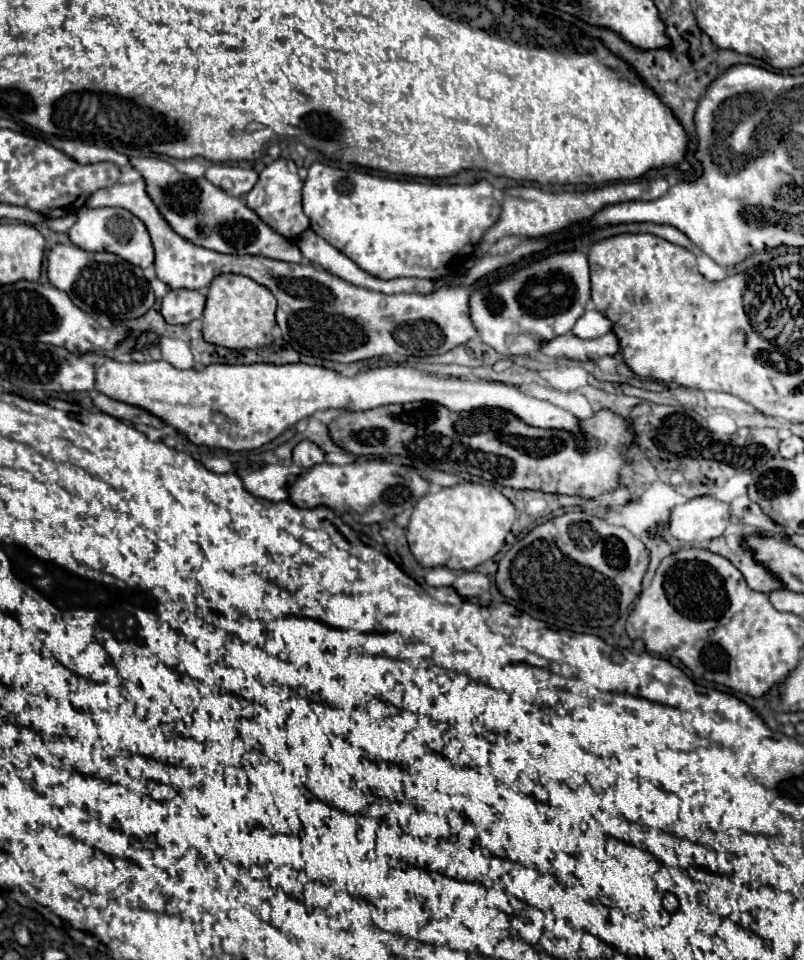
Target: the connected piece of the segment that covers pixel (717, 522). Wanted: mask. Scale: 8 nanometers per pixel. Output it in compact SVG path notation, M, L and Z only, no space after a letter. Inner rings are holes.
M700 496L676 506L668 518L668 532L680 542L712 540L724 534L732 520L730 506L712 496Z

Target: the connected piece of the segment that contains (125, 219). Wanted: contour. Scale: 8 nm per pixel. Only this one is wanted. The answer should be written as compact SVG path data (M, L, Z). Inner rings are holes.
M82 208L78 210L78 220L68 232L70 240L88 250L88 252L112 252L124 258L126 262L138 266L138 268L148 268L154 264L154 248L148 236L148 230L140 218L136 218L132 212L124 208Z

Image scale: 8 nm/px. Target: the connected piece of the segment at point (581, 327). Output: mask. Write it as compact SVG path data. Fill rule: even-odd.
M590 310L590 314L582 314L578 318L572 332L578 338L598 338L598 336L608 334L610 330L612 330L612 322L608 318L604 318L600 312Z

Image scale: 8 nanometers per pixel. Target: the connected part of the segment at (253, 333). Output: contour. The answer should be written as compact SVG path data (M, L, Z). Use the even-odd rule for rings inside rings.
M220 274L210 282L206 296L206 308L202 318L204 340L232 350L252 350L268 346L272 342L272 328L276 326L274 312L276 298L266 286L242 274Z

